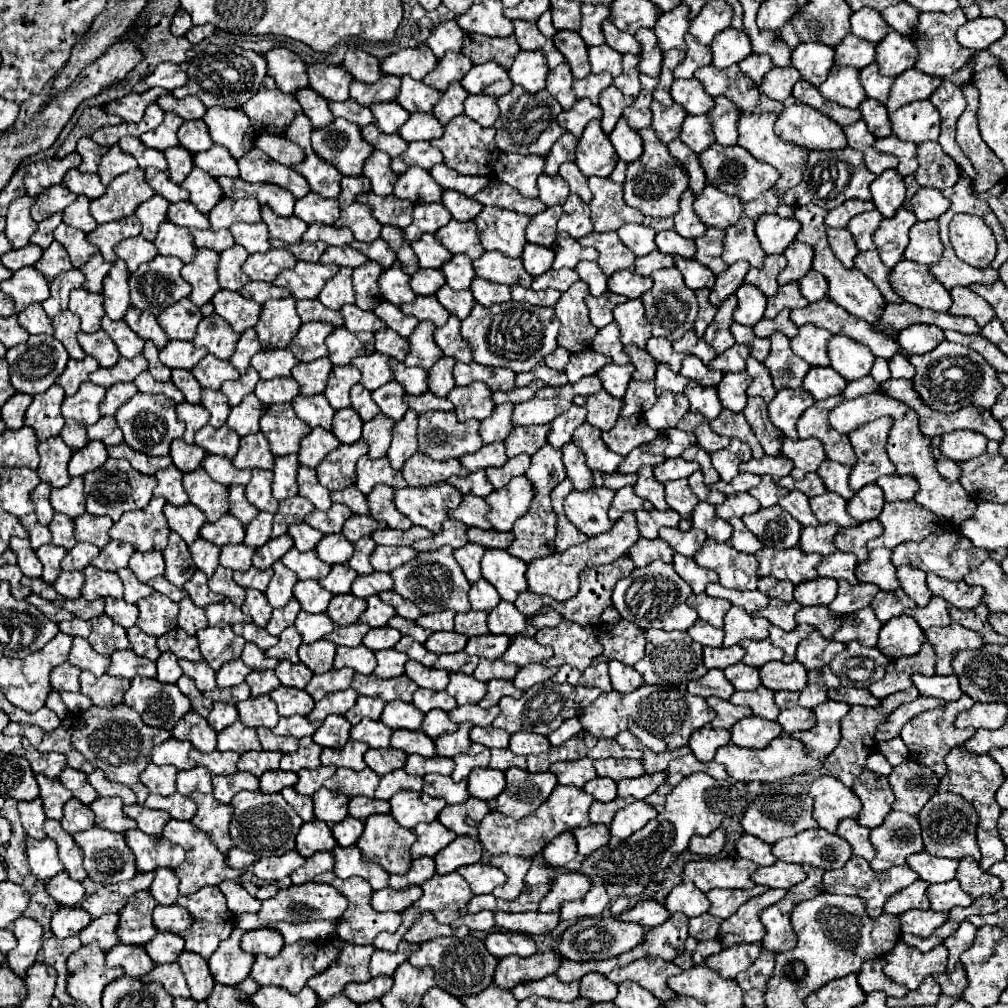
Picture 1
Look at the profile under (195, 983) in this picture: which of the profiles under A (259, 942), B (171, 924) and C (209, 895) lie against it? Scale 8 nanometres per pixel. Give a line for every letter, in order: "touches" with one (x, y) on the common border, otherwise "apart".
A: apart
B: apart
C: touches (197, 953)

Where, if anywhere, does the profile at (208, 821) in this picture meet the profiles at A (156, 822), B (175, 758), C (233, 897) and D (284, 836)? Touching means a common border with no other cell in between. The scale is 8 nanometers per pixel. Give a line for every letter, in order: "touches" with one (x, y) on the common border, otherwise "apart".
A: apart
B: apart
C: apart
D: touches (229, 824)

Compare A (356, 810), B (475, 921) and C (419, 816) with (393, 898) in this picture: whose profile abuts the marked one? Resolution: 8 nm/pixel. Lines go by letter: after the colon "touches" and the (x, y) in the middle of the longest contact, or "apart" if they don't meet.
A: apart
B: apart
C: apart

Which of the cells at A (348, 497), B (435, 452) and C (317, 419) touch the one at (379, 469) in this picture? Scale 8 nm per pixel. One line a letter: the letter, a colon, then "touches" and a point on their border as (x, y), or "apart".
A: touches (359, 490)
B: apart
C: apart

